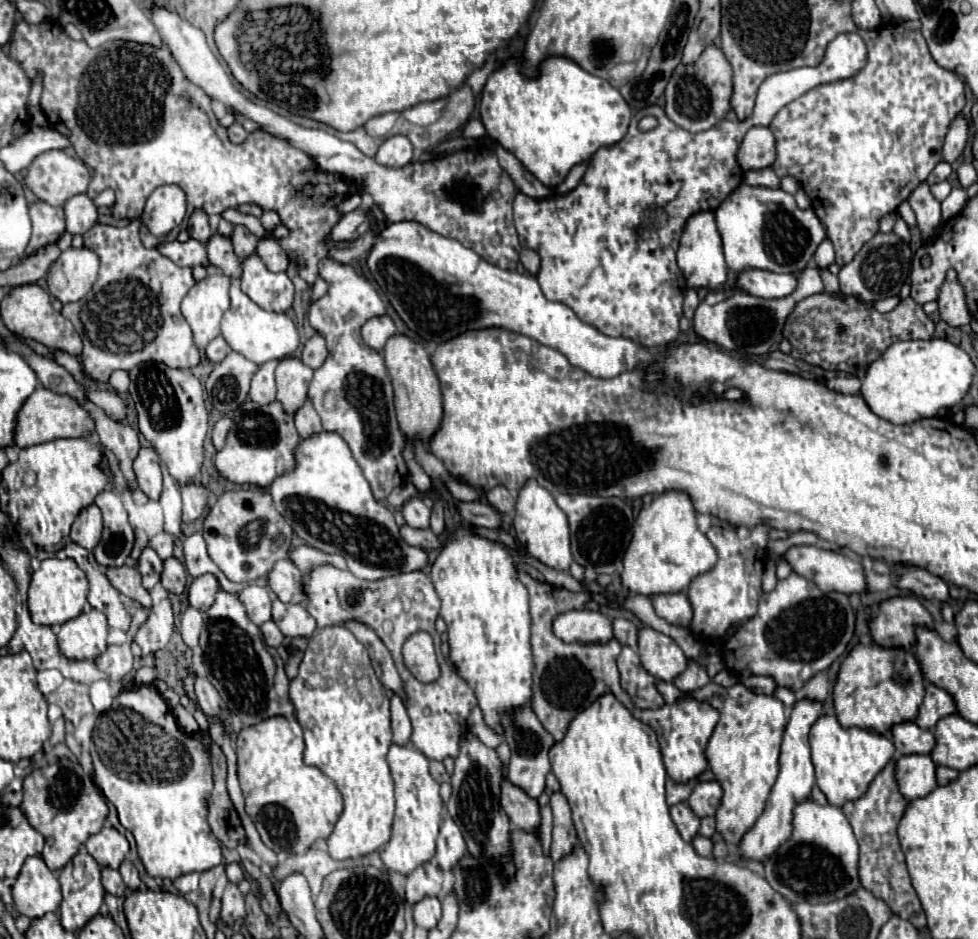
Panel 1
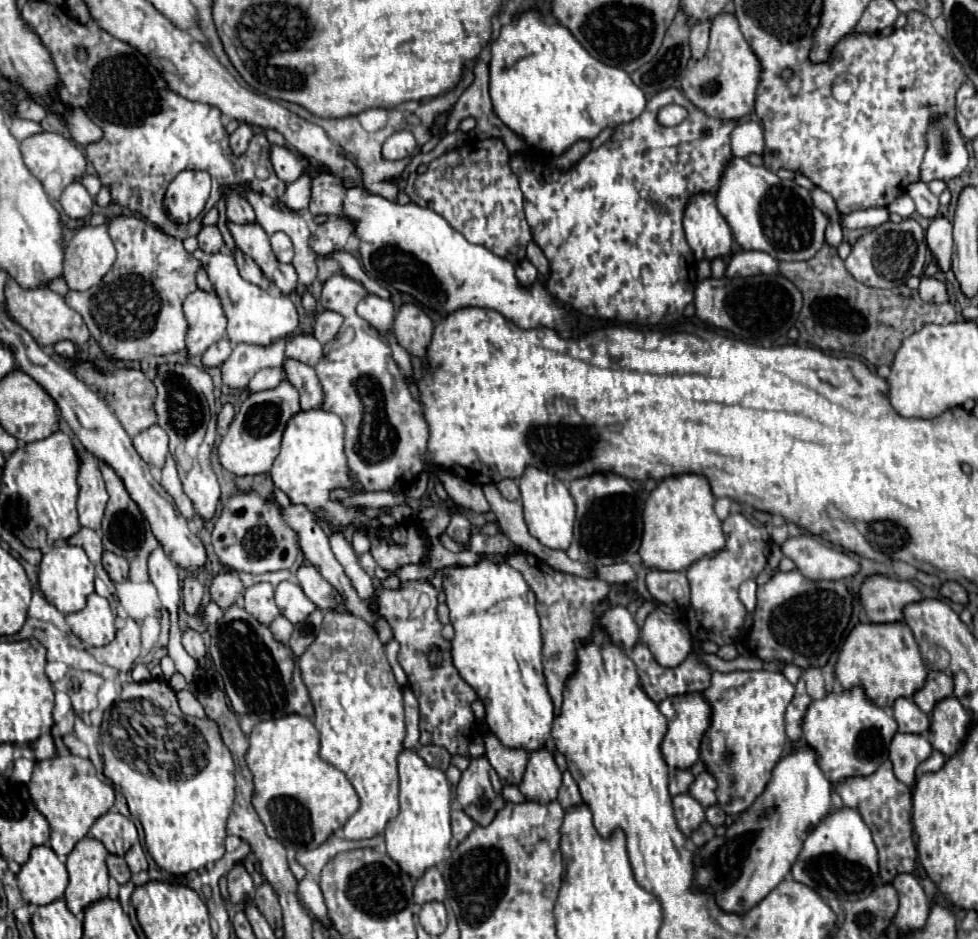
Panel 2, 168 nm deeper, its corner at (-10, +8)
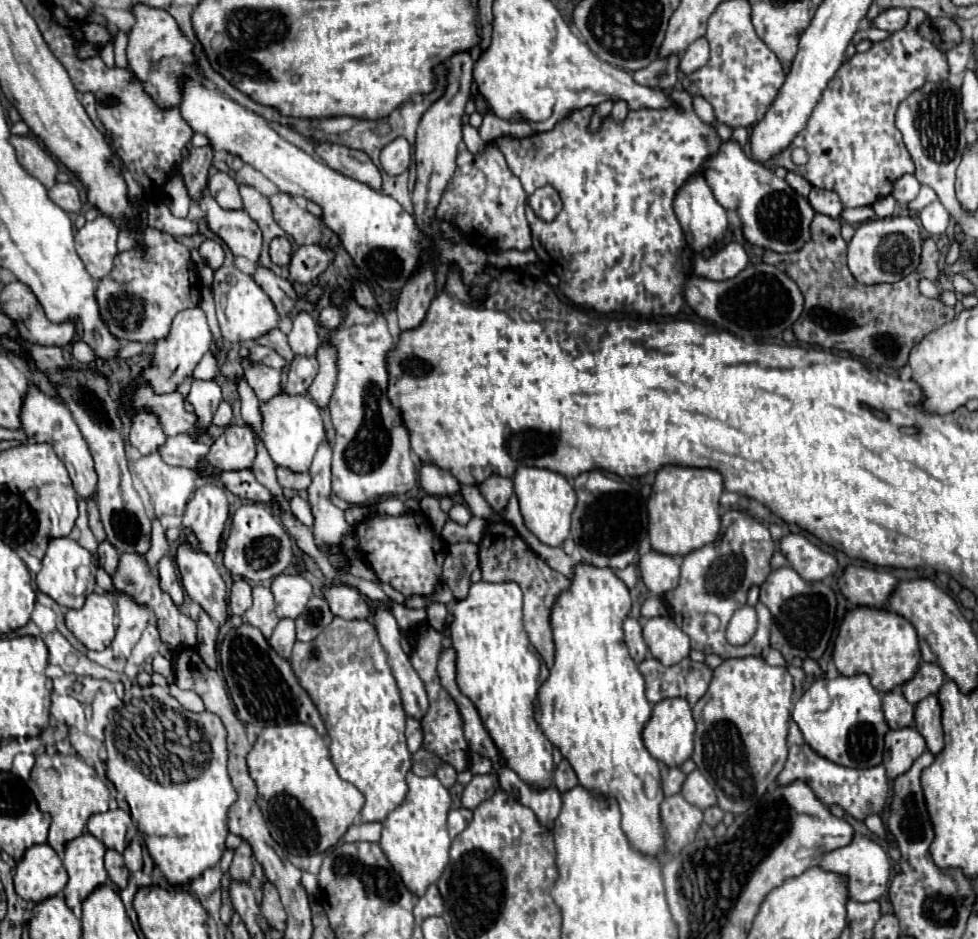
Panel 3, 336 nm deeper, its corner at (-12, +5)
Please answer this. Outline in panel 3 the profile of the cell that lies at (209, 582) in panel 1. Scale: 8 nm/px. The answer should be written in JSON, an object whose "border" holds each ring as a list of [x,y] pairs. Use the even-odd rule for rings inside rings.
{"border":[[[237,577],[229,593],[229,609],[233,615],[243,615],[251,607],[251,585]]]}

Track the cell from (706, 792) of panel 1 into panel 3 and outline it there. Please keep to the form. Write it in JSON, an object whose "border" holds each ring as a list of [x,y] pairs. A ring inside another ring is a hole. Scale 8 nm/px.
{"border":[[[693,771],[687,775],[683,789],[681,789],[681,795],[691,805],[697,805],[699,809],[707,809],[707,807],[713,807],[717,803],[713,787],[707,783],[707,779],[699,771]]]}

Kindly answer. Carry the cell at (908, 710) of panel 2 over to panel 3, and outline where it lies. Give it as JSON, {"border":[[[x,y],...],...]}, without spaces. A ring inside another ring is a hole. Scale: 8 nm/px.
{"border":[[[899,689],[889,691],[883,697],[883,711],[885,711],[887,725],[891,729],[903,729],[903,727],[911,727],[913,725],[915,707],[901,695]]]}

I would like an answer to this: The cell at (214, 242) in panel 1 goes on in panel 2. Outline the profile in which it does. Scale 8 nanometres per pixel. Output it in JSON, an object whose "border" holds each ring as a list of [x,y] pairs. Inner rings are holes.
{"border":[[[235,252],[235,262],[237,262],[237,268],[239,268],[239,274],[245,278],[245,280],[249,280],[249,282],[253,282],[253,284],[257,284],[257,286],[261,286],[261,288],[269,288],[269,286],[273,286],[273,282],[261,272],[261,268],[253,262],[253,260],[247,260],[247,256],[243,254],[243,252]]]}

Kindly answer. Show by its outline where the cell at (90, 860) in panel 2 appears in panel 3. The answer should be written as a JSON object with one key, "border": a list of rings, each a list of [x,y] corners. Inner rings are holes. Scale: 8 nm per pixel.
{"border":[[[89,833],[67,843],[63,865],[69,873],[69,881],[63,893],[71,909],[79,907],[97,887],[107,881],[103,855],[105,845]]]}

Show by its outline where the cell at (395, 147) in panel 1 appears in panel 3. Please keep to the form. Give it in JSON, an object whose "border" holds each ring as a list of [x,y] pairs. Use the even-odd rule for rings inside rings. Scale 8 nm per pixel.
{"border":[[[397,137],[387,147],[383,147],[381,167],[387,175],[399,175],[407,171],[409,163],[411,163],[411,145],[405,137]]]}

